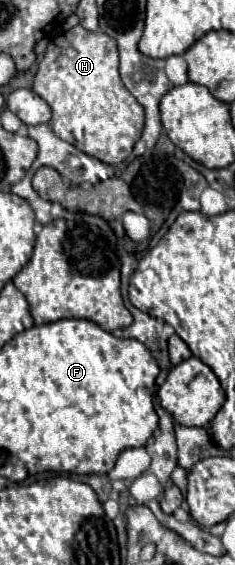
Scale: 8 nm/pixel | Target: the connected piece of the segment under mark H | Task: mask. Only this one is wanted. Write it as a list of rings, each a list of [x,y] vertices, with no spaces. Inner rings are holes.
[[[82,25],[54,37],[46,49],[44,59],[38,65],[38,73],[34,77],[34,93],[38,93],[52,109],[52,131],[66,143],[78,147],[86,155],[100,159],[102,163],[122,163],[130,153],[134,143],[140,139],[144,127],[144,109],[132,97],[132,93],[124,87],[118,75],[118,51],[116,41],[100,31],[88,31]]]

